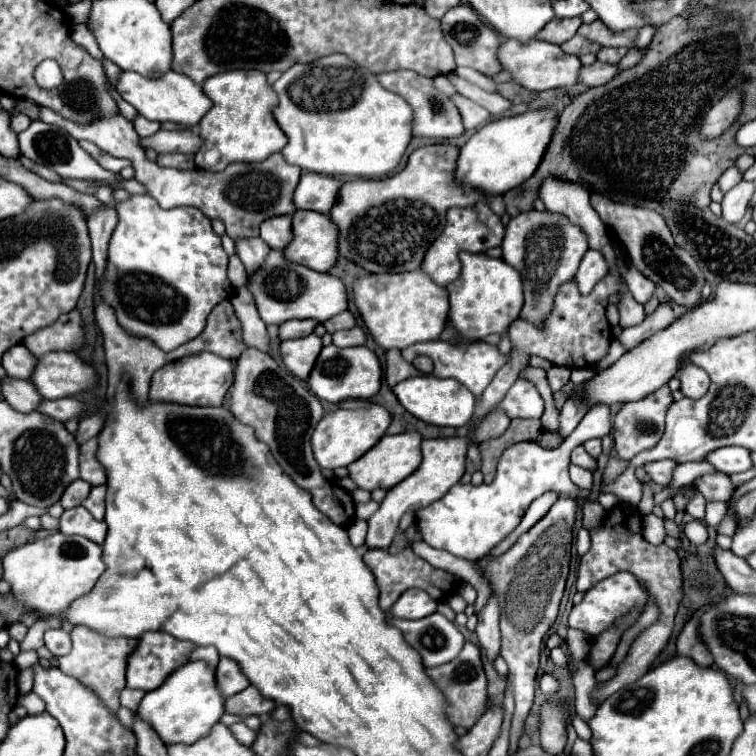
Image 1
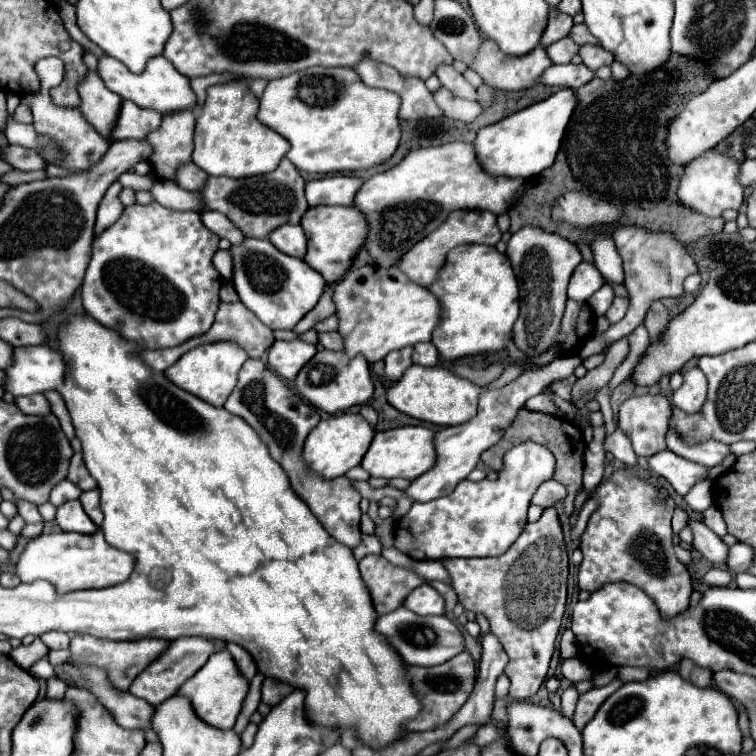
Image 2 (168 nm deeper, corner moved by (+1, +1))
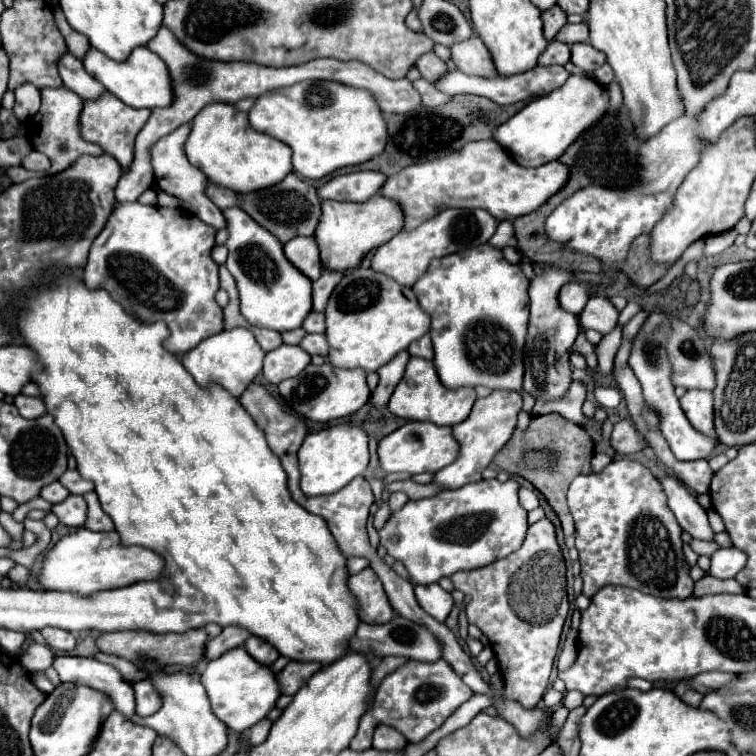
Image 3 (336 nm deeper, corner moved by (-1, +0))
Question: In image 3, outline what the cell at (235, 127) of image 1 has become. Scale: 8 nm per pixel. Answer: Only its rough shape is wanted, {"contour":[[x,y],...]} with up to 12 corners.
{"contour":[[206,105],[188,161],[234,193],[292,173],[288,145],[254,133],[234,105]]}

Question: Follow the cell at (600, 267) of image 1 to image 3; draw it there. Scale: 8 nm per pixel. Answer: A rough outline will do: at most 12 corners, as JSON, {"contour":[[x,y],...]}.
{"contour":[[568,281],[558,291],[564,311],[578,315],[592,295],[590,283]]}

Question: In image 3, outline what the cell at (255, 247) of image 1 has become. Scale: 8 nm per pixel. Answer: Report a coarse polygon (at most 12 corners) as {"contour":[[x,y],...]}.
{"contour":[[190,125],[152,147],[156,185],[202,223],[226,227],[206,175],[186,159]]}

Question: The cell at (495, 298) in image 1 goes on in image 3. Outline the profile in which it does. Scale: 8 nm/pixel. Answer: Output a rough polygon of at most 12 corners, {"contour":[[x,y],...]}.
{"contour":[[492,245],[412,285],[442,385],[522,389],[528,277]]}

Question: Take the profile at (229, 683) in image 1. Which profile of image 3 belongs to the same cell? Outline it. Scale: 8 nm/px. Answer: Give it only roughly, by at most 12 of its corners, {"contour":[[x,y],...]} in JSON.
{"contour":[[254,637],[244,647],[256,661],[272,665],[280,653],[268,641]]}

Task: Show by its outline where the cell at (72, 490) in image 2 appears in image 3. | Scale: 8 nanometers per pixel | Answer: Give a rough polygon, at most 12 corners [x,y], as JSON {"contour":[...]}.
{"contour":[[56,481],[40,491],[48,503],[64,501],[70,493]]}

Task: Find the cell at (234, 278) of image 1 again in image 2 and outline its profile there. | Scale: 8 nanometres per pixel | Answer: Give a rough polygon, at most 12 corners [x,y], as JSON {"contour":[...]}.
{"contour":[[218,250],[214,266],[224,280],[232,280],[232,254]]}

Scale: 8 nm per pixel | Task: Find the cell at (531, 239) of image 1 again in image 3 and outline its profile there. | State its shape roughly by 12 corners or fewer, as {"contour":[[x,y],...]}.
{"contour":[[554,267],[530,283],[524,391],[564,397],[576,315],[558,305],[572,279]]}

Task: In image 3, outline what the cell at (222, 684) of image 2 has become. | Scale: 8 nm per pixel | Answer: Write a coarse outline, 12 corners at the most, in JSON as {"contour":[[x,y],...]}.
{"contour":[[244,647],[200,681],[216,717],[244,733],[274,709],[276,675]]}

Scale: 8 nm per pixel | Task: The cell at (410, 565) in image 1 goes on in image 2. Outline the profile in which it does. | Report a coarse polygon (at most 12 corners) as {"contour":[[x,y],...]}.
{"contour":[[376,554],[360,572],[380,616],[426,584],[414,570]]}

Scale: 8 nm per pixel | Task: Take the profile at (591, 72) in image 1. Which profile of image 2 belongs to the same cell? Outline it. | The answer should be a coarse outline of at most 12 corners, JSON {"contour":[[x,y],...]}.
{"contour":[[584,64],[550,66],[542,84],[580,88],[596,74]]}

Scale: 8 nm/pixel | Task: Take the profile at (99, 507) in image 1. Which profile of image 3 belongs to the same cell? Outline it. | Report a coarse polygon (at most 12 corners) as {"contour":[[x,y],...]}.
{"contour":[[86,493],[86,529],[114,531],[114,523],[102,511],[98,495]]}

